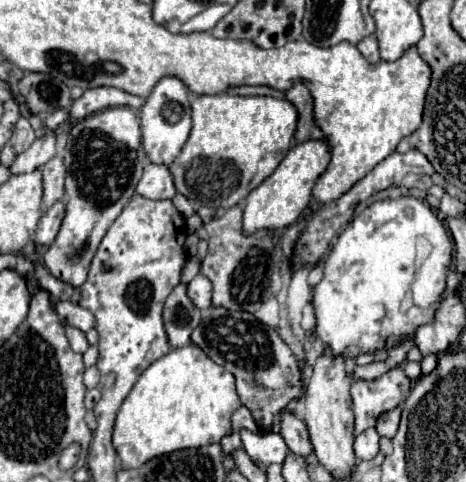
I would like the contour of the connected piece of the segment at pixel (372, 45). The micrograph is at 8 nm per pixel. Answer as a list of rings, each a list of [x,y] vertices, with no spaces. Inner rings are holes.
[[[368,36],[364,38],[358,46],[360,54],[370,62],[370,64],[378,64],[380,62],[380,54],[378,54],[378,42],[376,42],[376,36]]]

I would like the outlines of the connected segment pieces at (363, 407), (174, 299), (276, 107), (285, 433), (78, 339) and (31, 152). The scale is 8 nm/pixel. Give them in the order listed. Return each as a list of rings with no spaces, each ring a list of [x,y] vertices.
[[[400,366],[388,370],[376,380],[352,382],[352,410],[356,414],[354,434],[372,428],[380,414],[398,408],[408,398],[408,392],[410,378]]]
[[[178,284],[168,300],[164,302],[164,328],[168,334],[168,342],[172,348],[186,346],[190,342],[190,334],[200,324],[200,310],[188,300],[186,284]]]
[[[214,94],[196,96],[192,100],[192,130],[190,138],[182,148],[182,154],[170,166],[176,190],[196,206],[208,208],[232,208],[240,204],[262,180],[266,180],[292,146],[296,130],[296,108],[288,100],[276,100],[270,96],[236,96],[236,94]]]
[[[280,412],[278,420],[280,420],[280,436],[284,438],[286,446],[294,454],[300,454],[306,458],[312,452],[312,442],[310,442],[306,424],[296,414],[290,414],[290,412]]]
[[[64,318],[60,320],[62,322],[62,326],[64,326],[64,334],[66,334],[66,338],[68,338],[68,342],[70,342],[70,346],[72,346],[72,350],[88,350],[88,340],[86,340],[86,336],[84,336],[84,332],[82,330],[78,330],[78,328],[74,328],[74,326],[70,326]]]
[[[54,134],[40,136],[40,138],[36,138],[36,142],[34,142],[26,152],[22,152],[22,154],[14,160],[10,172],[12,172],[12,174],[34,172],[34,170],[42,168],[54,154],[56,154],[56,136],[54,136]]]

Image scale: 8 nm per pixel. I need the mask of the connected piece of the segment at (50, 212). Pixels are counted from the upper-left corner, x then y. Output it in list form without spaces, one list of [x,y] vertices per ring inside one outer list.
[[[58,200],[58,202],[54,202],[54,204],[44,212],[44,216],[40,218],[34,242],[36,242],[36,244],[42,244],[42,246],[52,244],[52,240],[56,238],[56,232],[60,230],[60,220],[62,220],[62,218],[64,218],[64,202]]]

